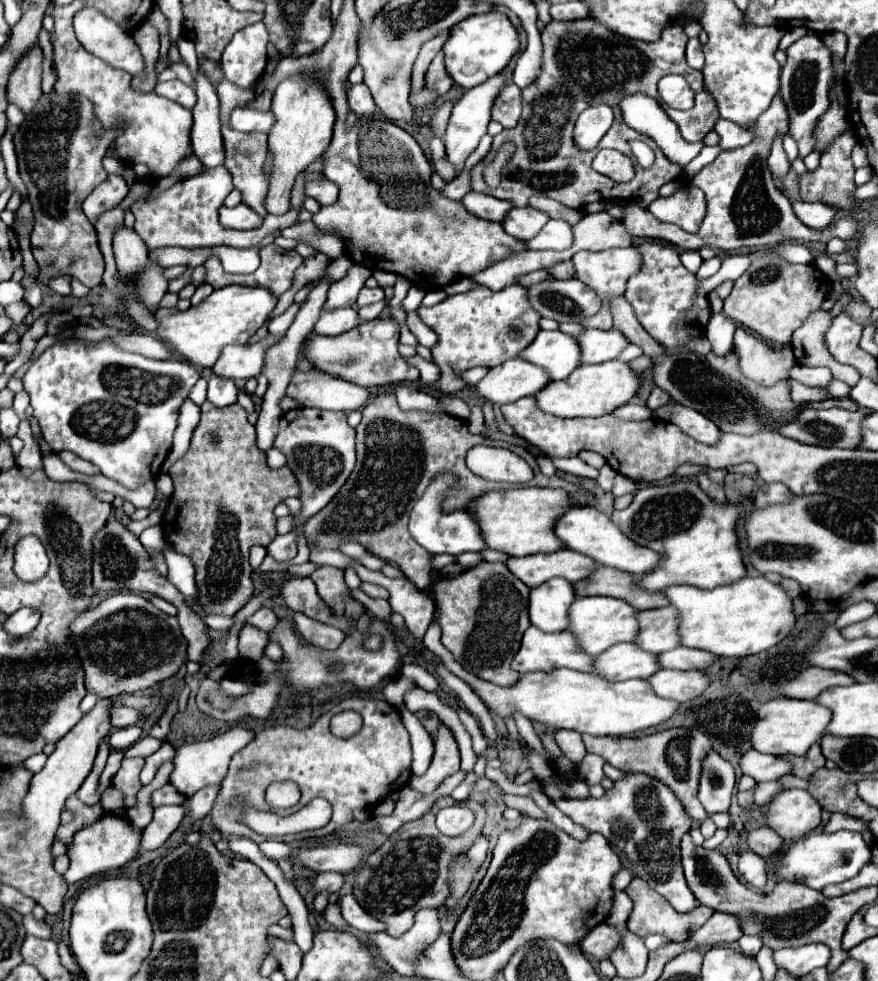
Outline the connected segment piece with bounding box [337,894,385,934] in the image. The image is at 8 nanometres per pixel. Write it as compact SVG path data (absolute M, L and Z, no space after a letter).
M351 894L341 896L337 904L339 904L339 908L341 908L341 916L345 918L345 922L347 922L349 926L353 926L353 928L357 928L357 930L361 930L361 932L367 932L367 934L385 930L385 924L379 924L379 920L375 920L375 918L369 916L369 914L365 914L363 908L355 902L355 898L353 898Z

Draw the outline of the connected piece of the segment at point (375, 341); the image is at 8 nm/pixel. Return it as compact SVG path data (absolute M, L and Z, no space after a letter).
M375 318L371 322L363 322L339 336L321 336L311 334L301 348L301 354L321 372L347 380L351 384L359 384L365 388L371 386L387 386L387 384L403 384L415 382L419 372L407 366L397 350L399 342L399 326L393 318Z

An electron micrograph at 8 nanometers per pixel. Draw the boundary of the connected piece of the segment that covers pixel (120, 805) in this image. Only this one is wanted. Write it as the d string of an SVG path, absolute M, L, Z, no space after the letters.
M111 786L111 788L107 788L105 792L103 792L103 796L101 796L101 806L105 808L105 810L123 810L125 808L125 802L123 802L123 792L119 790L119 788L115 788L115 786Z

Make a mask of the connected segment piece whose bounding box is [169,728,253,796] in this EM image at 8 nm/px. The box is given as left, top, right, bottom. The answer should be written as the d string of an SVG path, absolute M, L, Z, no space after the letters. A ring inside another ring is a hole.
M231 728L225 734L219 734L215 738L209 740L195 740L195 742L185 742L177 748L175 758L173 758L173 772L169 782L183 794L183 796L193 796L197 790L211 786L211 784L221 784L225 774L227 774L227 762L231 762L233 754L239 752L243 746L249 744L249 740L253 740L253 732L245 730L245 728ZM217 760L223 760L225 764L217 764Z

